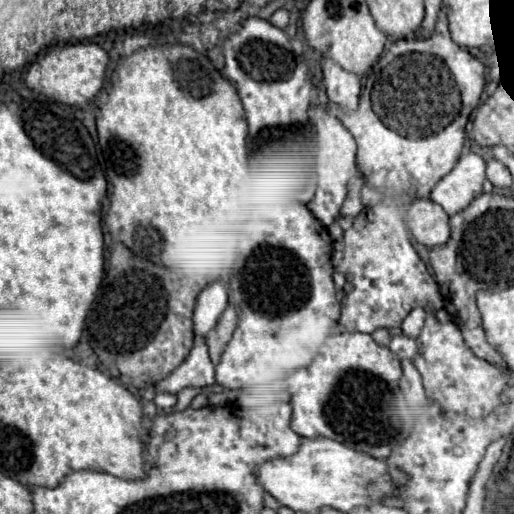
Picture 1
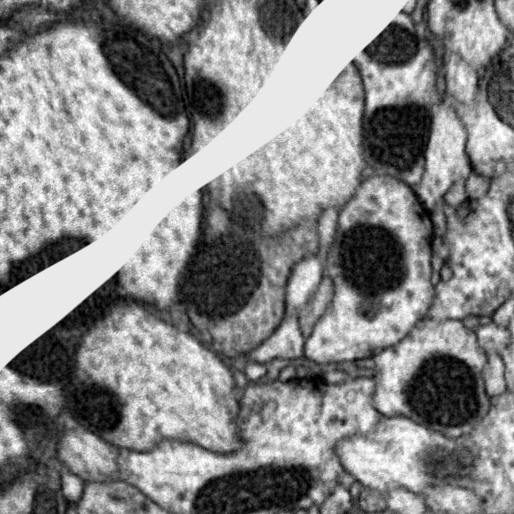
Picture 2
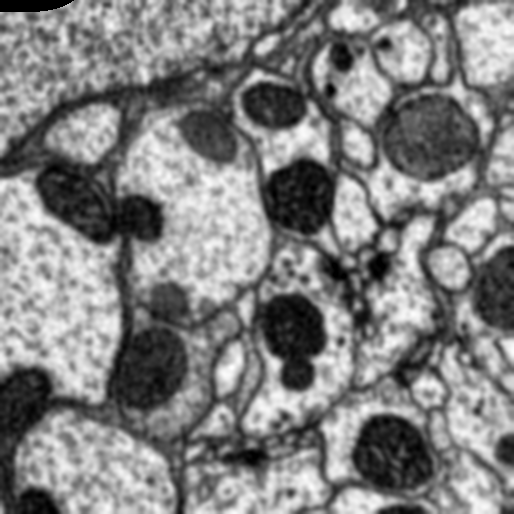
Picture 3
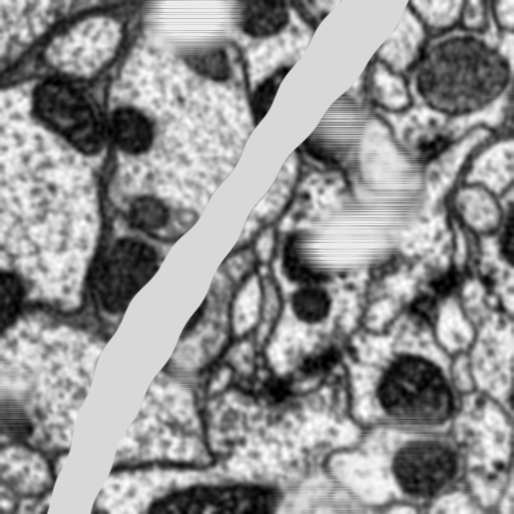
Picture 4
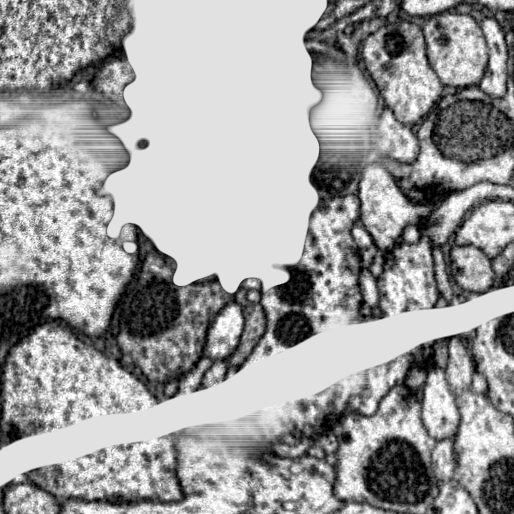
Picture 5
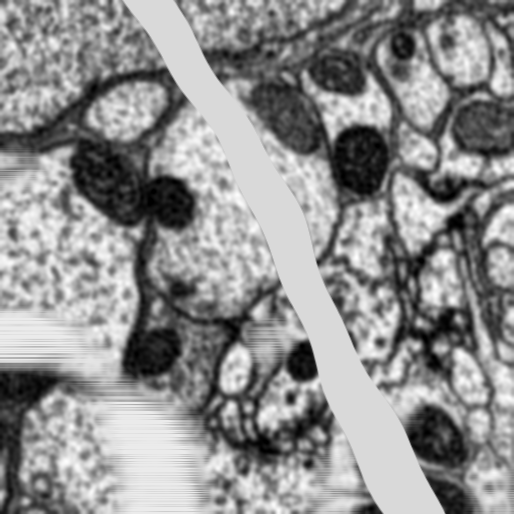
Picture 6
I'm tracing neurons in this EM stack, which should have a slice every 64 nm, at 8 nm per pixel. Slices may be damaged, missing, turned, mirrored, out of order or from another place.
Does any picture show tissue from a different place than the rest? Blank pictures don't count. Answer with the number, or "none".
none

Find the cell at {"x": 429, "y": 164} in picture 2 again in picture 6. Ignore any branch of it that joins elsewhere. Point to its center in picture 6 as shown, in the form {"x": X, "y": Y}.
{"x": 418, "y": 215}

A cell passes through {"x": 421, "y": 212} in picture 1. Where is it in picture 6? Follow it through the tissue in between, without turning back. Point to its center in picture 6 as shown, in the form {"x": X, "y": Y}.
{"x": 504, "y": 269}

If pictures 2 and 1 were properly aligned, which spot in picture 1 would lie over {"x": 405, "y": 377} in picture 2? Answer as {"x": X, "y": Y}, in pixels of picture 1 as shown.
{"x": 323, "y": 398}

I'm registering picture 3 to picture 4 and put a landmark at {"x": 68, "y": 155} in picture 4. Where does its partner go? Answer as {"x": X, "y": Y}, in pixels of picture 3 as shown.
{"x": 85, "y": 250}

